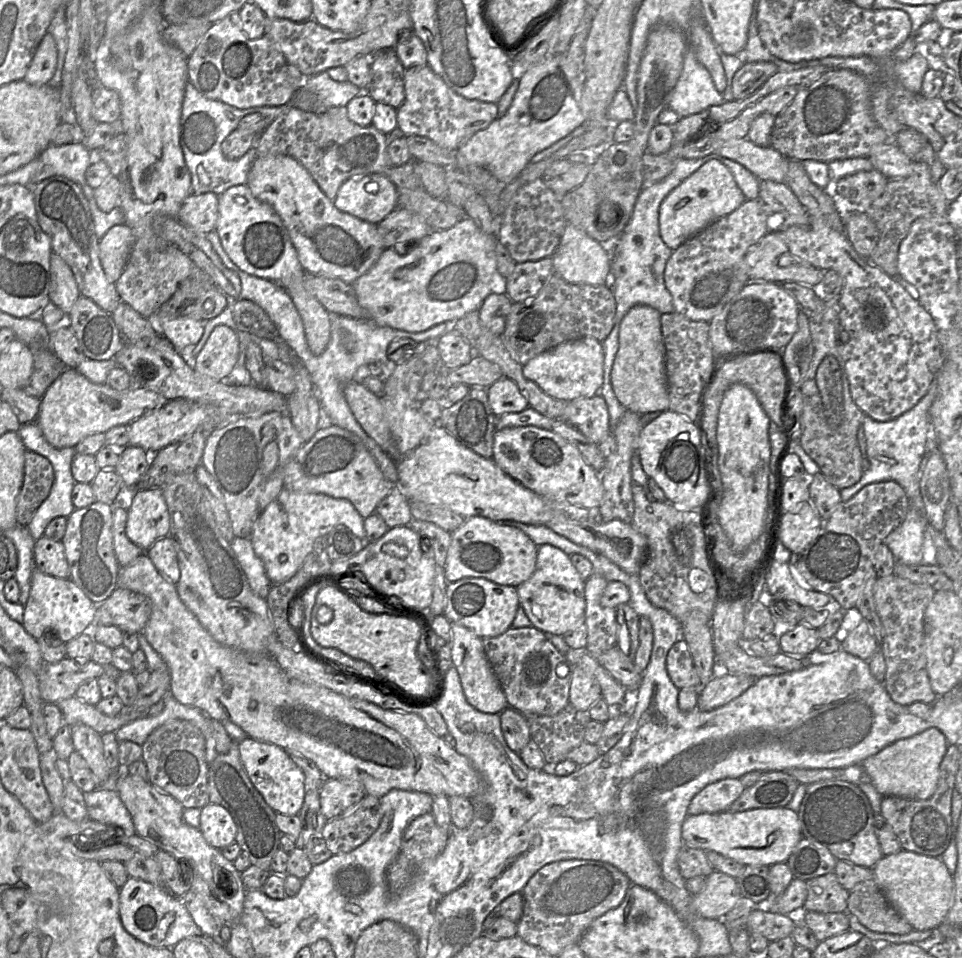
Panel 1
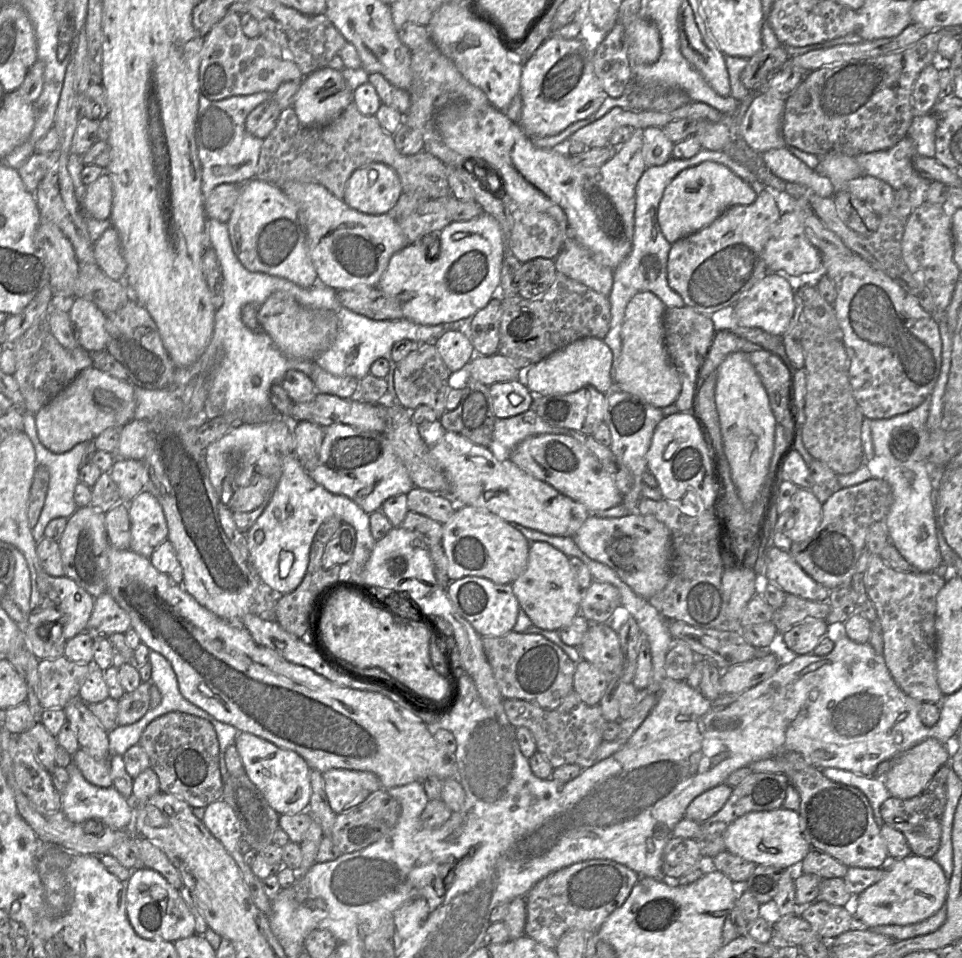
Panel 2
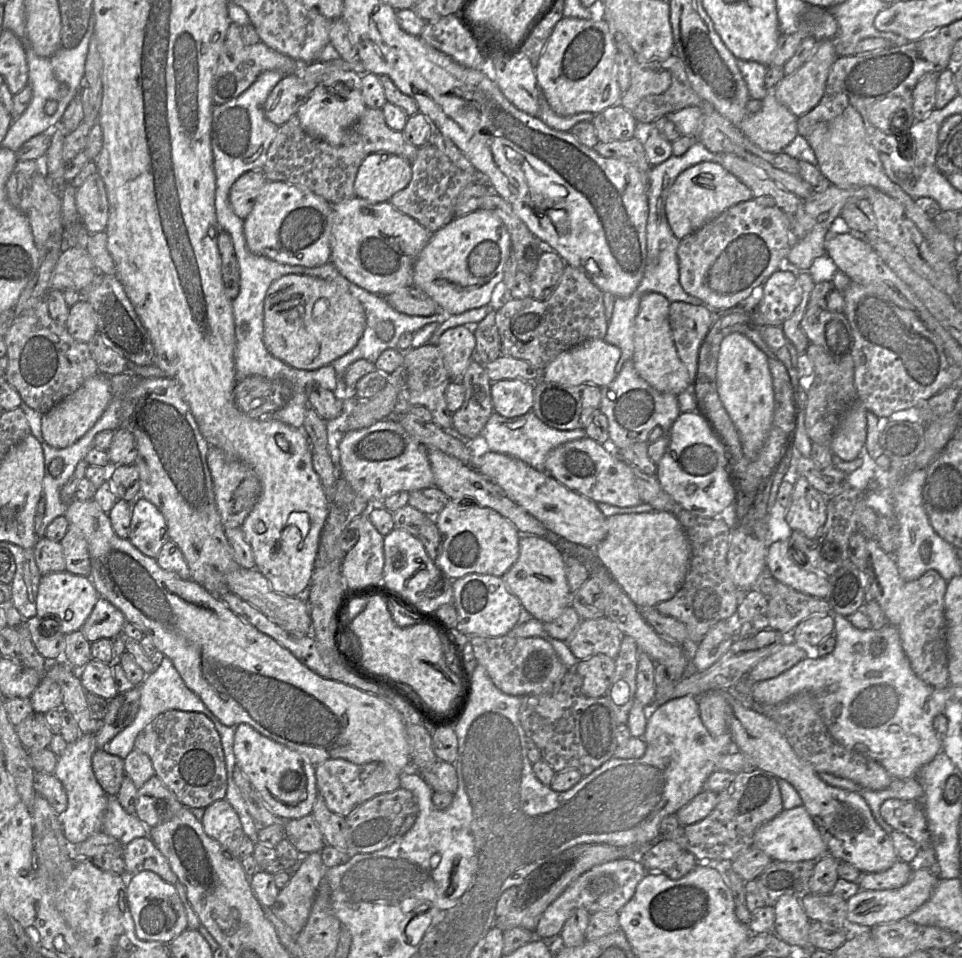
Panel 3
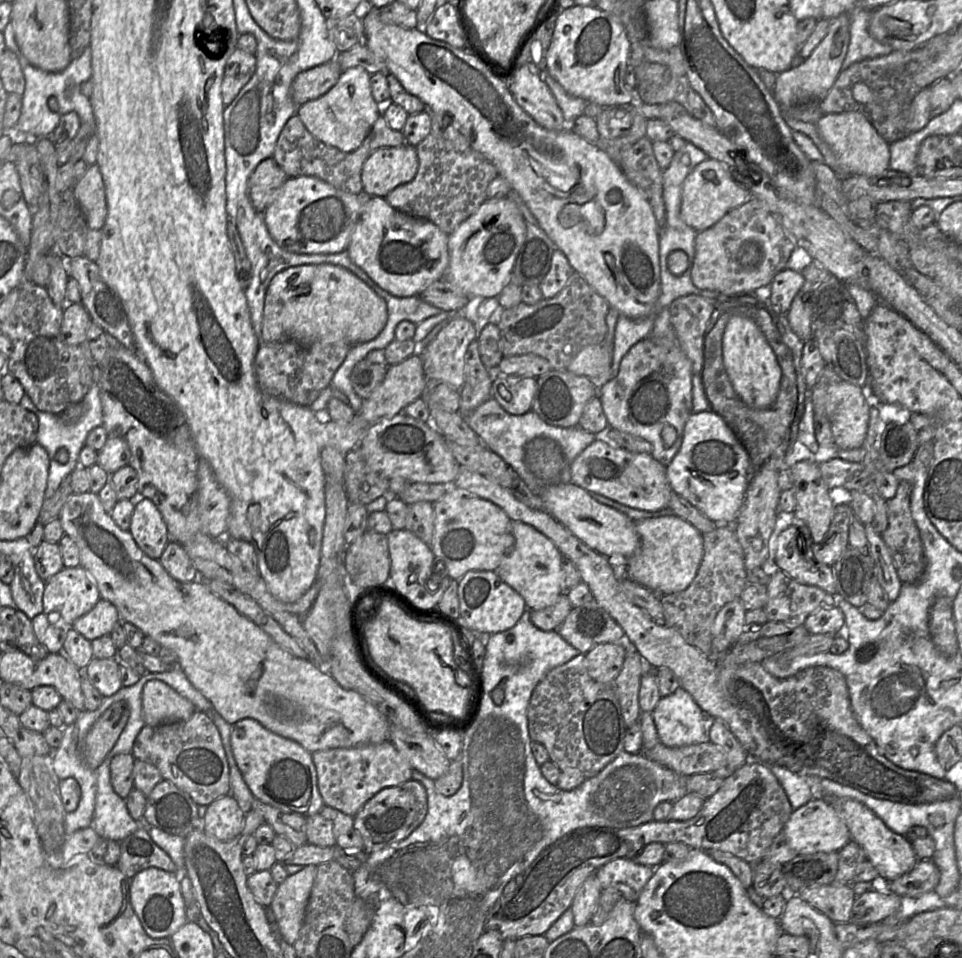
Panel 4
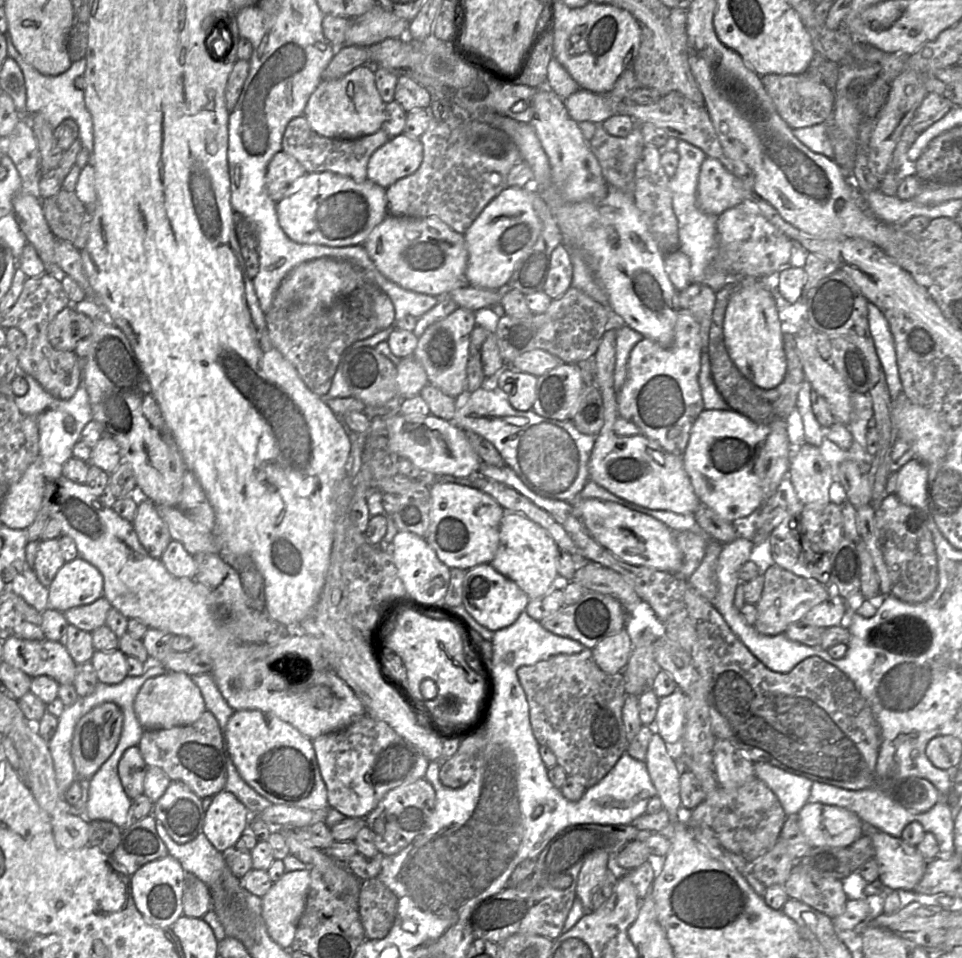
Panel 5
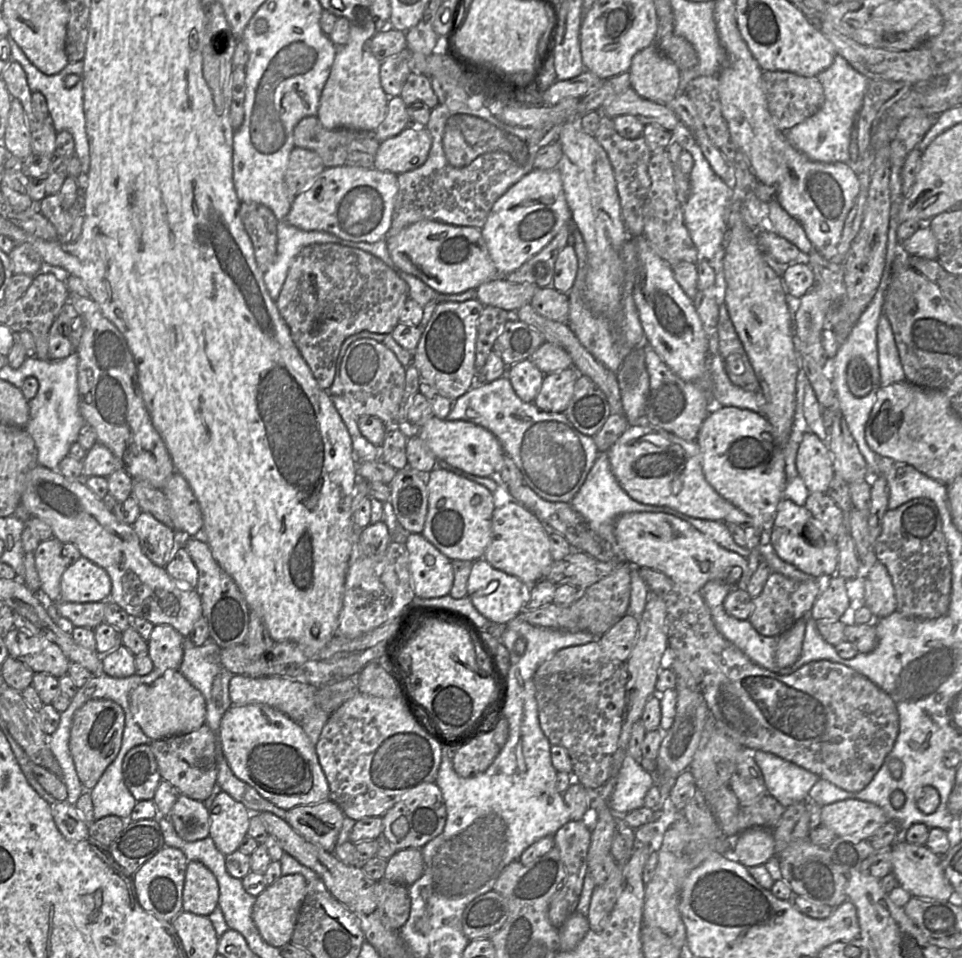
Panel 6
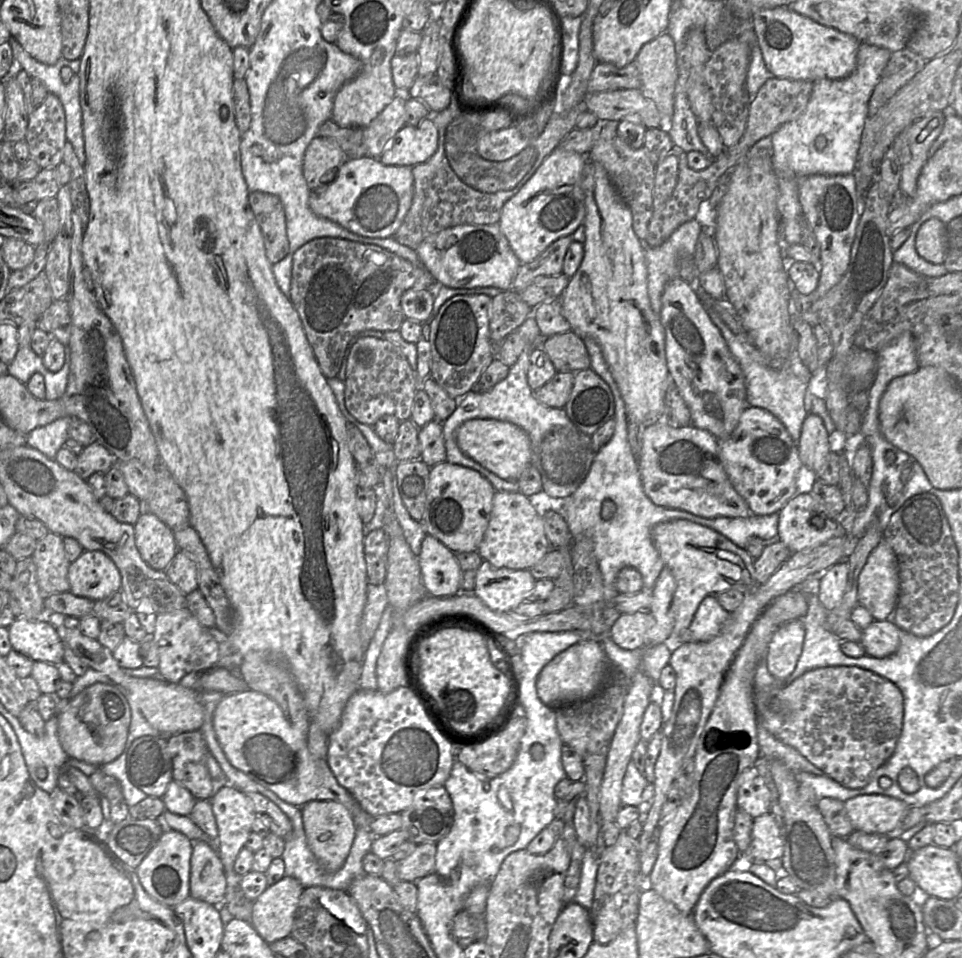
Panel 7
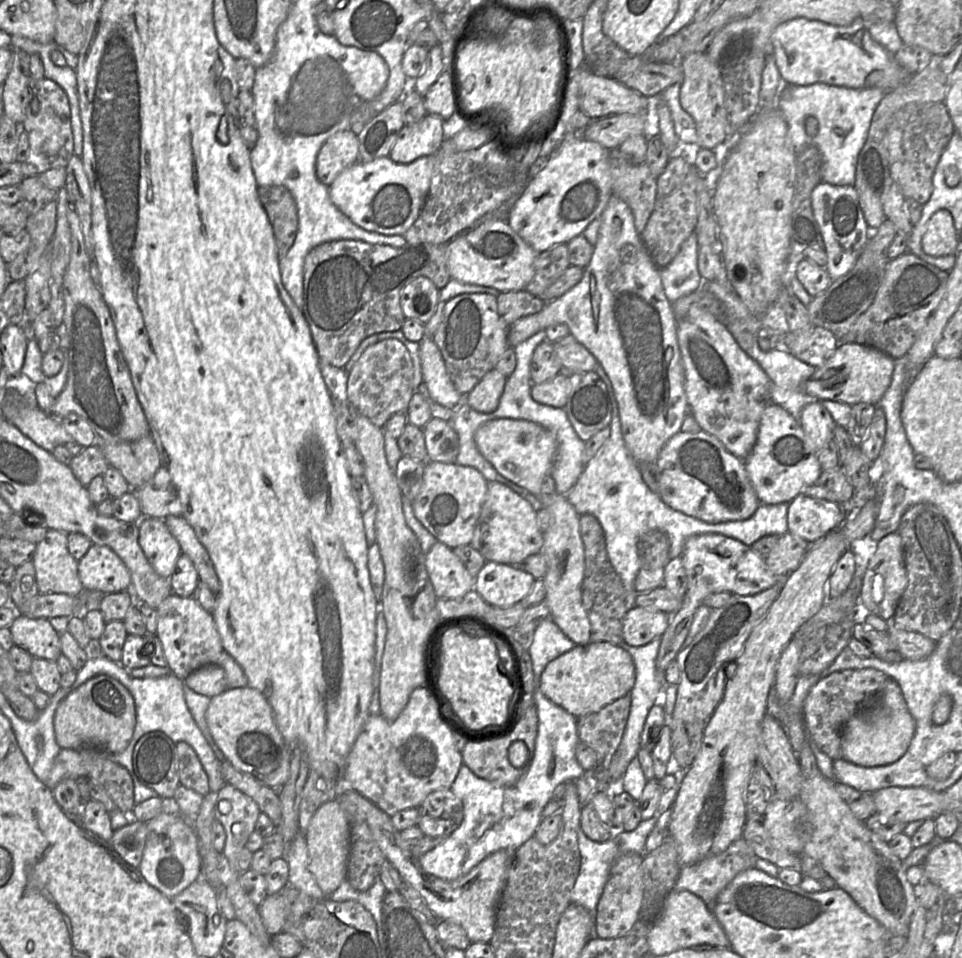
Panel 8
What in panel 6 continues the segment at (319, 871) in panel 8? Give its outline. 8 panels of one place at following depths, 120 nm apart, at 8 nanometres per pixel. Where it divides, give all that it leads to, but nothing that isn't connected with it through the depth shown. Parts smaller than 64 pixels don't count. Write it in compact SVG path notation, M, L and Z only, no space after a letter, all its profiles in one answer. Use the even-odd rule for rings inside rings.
M331 800L287 810L285 821L307 841L333 852L345 816Z

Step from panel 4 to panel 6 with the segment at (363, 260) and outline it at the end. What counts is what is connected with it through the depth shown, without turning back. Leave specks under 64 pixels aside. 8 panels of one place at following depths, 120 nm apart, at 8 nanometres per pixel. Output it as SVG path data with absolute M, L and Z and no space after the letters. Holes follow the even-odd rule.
M422 220L406 227L395 236L387 236L385 242L393 265L398 271L417 277L438 294L460 294L499 277L481 229L478 228Z

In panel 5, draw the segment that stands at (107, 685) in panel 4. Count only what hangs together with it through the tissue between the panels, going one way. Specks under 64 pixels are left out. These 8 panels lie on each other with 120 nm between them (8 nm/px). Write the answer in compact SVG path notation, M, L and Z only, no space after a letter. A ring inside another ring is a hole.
M119 649L108 652L95 651L91 664L98 682L114 685L127 677L126 656Z

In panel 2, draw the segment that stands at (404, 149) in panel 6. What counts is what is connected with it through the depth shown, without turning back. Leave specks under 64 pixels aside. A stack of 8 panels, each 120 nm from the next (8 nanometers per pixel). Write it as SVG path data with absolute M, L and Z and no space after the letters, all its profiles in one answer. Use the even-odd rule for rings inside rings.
M375 162L352 173L342 200L358 212L382 215L391 211L401 194L397 173L389 166Z

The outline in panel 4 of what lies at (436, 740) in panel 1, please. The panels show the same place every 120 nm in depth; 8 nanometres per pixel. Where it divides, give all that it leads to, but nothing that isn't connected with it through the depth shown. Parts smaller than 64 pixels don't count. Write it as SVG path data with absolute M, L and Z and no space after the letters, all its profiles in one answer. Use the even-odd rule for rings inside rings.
M91 491L72 493L58 518L64 533L76 543L80 566L96 583L100 598L116 607L122 622L133 624L160 646L174 651L177 664L189 682L227 723L233 725L245 718L254 719L267 730L297 742L310 753L390 741L390 724L375 706L358 693L341 687L325 668L285 650L259 626L215 595L205 580L180 582L171 577L158 560L148 557L138 547L128 530L121 530L116 525L97 494Z

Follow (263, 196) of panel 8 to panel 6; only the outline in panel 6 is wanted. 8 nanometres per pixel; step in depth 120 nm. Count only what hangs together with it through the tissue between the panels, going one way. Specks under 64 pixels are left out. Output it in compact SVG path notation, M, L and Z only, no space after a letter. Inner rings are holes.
M241 203L240 217L253 244L256 263L264 273L276 257L278 220L268 207L258 203Z

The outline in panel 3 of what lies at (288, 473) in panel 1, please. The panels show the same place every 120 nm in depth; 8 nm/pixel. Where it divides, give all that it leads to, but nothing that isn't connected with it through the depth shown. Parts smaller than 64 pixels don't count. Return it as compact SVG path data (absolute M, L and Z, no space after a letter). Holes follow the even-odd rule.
M382 419L369 427L348 431L339 443L340 475L352 489L370 505L382 505L389 496L400 492L435 487L434 476L427 456L427 448L414 439L399 423Z

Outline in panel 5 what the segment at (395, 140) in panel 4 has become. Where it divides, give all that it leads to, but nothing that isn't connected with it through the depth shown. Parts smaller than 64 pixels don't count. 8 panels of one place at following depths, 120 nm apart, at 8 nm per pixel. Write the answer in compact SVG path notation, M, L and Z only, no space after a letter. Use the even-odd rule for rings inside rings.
M299 116L288 123L283 134L281 151L293 156L308 174L332 172L363 183L367 180L370 157L389 139L382 128L371 135L350 140L323 137L311 129L304 116Z

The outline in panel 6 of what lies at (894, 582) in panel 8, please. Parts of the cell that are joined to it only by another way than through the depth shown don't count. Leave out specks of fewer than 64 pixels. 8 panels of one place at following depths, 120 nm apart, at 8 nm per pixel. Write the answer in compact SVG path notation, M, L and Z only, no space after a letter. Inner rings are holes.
M879 561L865 575L864 603L875 619L887 617L897 610L892 579L887 568Z

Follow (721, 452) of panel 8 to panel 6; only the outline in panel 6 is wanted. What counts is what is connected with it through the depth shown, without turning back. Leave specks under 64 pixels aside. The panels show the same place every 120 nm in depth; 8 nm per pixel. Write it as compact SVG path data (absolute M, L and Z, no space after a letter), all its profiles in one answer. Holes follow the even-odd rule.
M632 425L607 450L611 471L621 488L635 501L666 506L687 516L745 524L749 516L720 496L706 481L696 441L686 441L651 425Z

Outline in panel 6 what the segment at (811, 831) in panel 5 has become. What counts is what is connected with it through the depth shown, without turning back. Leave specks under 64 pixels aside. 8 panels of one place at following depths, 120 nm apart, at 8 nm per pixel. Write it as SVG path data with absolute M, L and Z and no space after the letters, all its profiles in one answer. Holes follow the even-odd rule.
M849 799L823 806L821 821L837 837L869 840L889 820L879 806Z

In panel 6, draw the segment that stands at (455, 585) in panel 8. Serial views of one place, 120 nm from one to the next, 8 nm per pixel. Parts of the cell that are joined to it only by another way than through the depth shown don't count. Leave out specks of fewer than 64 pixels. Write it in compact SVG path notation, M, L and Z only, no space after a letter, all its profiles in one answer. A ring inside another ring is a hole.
M409 533L405 545L416 597L438 598L449 595L454 579L452 561L422 534Z

